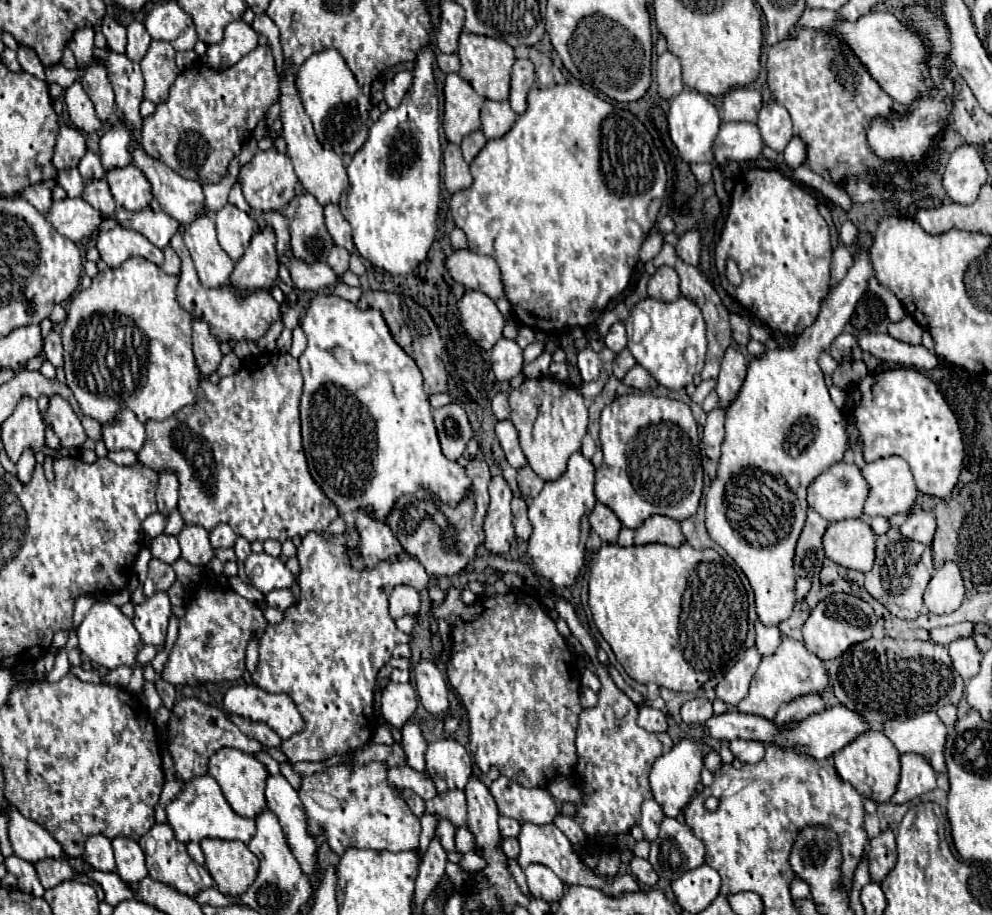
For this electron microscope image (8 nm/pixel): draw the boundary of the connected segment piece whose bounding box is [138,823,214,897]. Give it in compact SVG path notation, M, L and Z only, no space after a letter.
M156 823L146 835L140 837L138 845L142 847L142 851L144 851L144 855L146 855L146 869L148 869L148 875L150 875L154 881L160 881L160 883L164 883L164 885L168 885L168 887L172 887L172 889L176 889L176 891L188 895L188 897L194 897L198 891L208 889L208 887L214 885L210 873L208 873L202 865L198 865L198 879L194 881L194 879L190 877L188 865L192 863L192 857L188 855L186 845L184 845L184 843L178 843L178 841L174 839L174 833L170 831L170 827Z

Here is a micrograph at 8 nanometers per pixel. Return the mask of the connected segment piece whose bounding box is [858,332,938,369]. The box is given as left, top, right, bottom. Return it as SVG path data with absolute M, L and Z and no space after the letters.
M866 333L858 337L858 345L862 351L872 353L878 359L896 363L896 365L906 365L914 369L934 369L938 365L938 357L926 349L924 345L910 345L902 343L888 333Z

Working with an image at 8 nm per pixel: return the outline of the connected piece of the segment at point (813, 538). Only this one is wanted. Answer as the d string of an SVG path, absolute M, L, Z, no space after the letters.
M808 509L808 519L796 545L796 557L794 557L796 577L810 579L822 569L822 561L824 561L822 535L826 527L828 527L828 521L820 517L814 509Z

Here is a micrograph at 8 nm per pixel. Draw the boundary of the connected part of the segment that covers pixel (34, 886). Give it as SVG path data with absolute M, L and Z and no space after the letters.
M10 855L10 857L6 857L4 865L6 865L8 873L12 873L12 875L20 881L22 891L32 893L32 895L38 895L38 897L44 895L44 887L40 885L40 879L38 879L38 875L36 875L34 863L24 861L24 859L16 857L16 855Z

